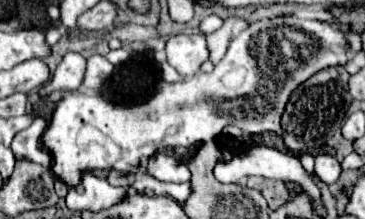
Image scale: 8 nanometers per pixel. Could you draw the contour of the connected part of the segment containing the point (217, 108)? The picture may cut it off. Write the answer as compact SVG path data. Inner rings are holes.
M272 18L260 20L244 28L230 40L226 56L214 66L212 72L198 72L182 78L180 82L160 84L158 90L144 102L114 102L106 94L80 94L70 92L56 102L52 120L44 132L44 148L52 152L54 176L62 178L68 186L80 184L80 174L86 170L122 170L122 172L146 172L148 160L164 148L188 148L196 142L212 142L220 136L228 124L238 126L244 134L280 134L280 116L296 86L308 80L322 68L344 66L348 62L348 44L344 32L338 26L320 20L298 18Z

